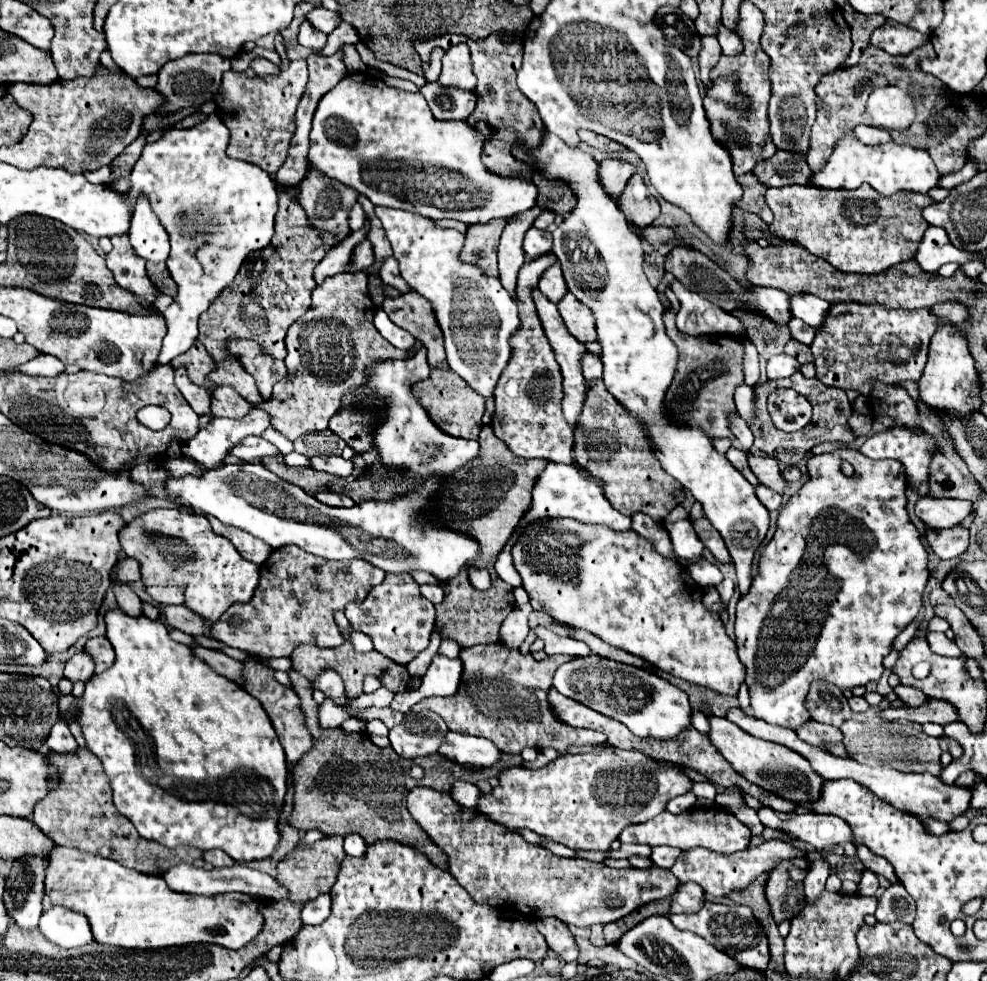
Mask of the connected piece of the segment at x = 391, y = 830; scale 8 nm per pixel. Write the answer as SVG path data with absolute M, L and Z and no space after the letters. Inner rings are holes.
M295 669L287 671L291 689L299 695L305 727L313 737L313 747L293 767L293 813L287 823L299 831L319 829L325 835L361 835L367 845L379 839L399 841L423 851L439 869L449 871L447 855L429 841L429 835L411 819L405 807L407 793L415 787L407 769L409 761L393 749L375 747L363 733L345 735L341 729L321 729L317 725L317 703L311 697L311 685Z

